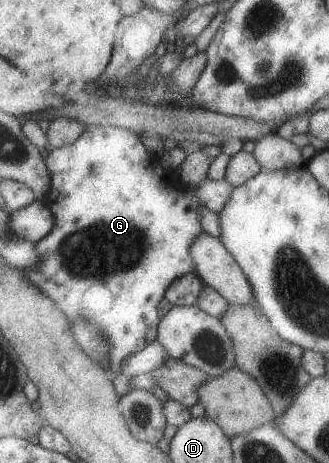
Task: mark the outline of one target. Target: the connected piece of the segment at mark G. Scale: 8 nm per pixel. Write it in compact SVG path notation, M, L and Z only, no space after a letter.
M88 125L84 130L84 134L80 136L80 140L73 145L66 145L62 148L55 148L49 153L47 164L51 175L53 176L53 187L50 196L46 200L46 204L50 206L50 210L54 213L56 222L54 230L51 230L48 236L45 236L40 242L36 242L38 251L38 264L34 268L24 268L24 274L28 278L28 282L32 286L36 286L38 290L42 290L46 296L50 296L54 302L66 313L66 316L74 322L74 320L90 320L90 324L94 324L102 336L106 338L108 346L110 346L109 366L114 374L122 373L122 362L133 354L149 347L159 334L159 324L161 323L160 312L158 306L164 300L165 292L170 288L170 284L178 278L186 274L196 273L196 264L194 264L192 252L192 244L204 235L206 232L202 226L202 218L200 218L200 206L203 206L196 190L186 186L177 178L173 172L169 171L162 165L161 157L154 156L148 152L148 148L144 146L142 138L135 130L115 127L112 125Z

